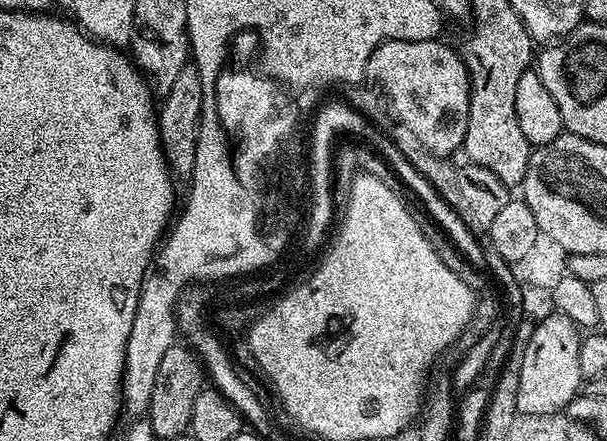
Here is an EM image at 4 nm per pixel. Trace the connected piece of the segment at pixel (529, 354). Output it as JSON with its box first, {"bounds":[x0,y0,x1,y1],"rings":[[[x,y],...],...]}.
{"bounds":[513,311,584,414],"rings":[[[557,311],[536,326],[522,359],[520,382],[513,399],[517,410],[524,414],[559,414],[580,395],[579,384],[584,383],[577,363],[580,339],[581,332],[573,318],[565,318]]]}

